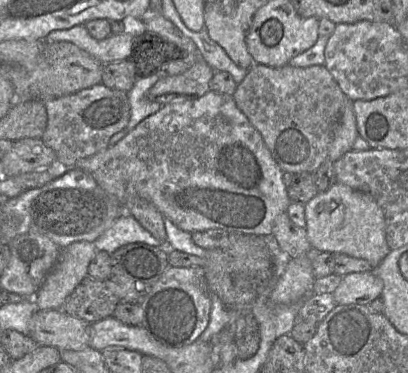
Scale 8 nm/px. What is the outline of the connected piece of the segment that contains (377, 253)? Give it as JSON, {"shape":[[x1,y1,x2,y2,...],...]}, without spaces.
{"shape":[[337,182,305,203,307,238,314,251,365,259,377,266,389,253,382,208,369,194]]}

